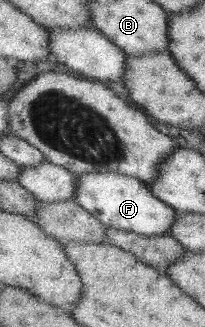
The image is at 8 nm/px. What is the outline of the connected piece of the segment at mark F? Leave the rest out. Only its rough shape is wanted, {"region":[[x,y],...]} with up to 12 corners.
{"region":[[75,175],[74,203],[106,227],[166,235],[176,210],[146,182]]}

